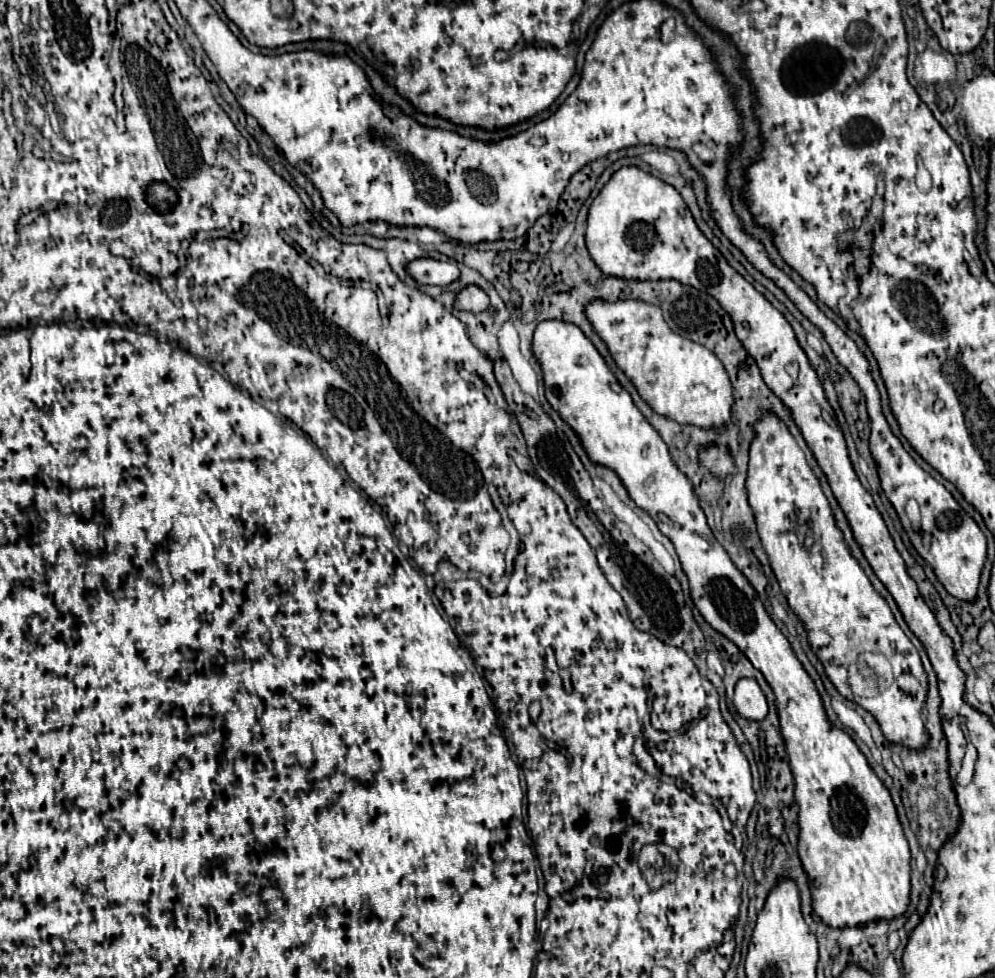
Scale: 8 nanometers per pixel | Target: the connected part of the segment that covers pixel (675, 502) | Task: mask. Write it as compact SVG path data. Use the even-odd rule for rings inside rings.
M561 320L539 322L533 332L531 350L543 370L547 402L563 418L563 422L567 422L575 430L591 462L611 468L623 482L629 498L641 510L645 510L655 520L659 530L673 542L683 572L689 578L691 598L705 622L729 640L733 640L769 682L777 698L781 736L785 740L791 772L795 778L795 802L799 806L801 828L799 856L809 876L815 914L831 928L865 926L867 922L891 920L905 914L911 902L911 852L889 790L869 768L863 752L857 748L853 738L829 722L813 680L793 654L787 638L769 618L753 586L735 568L729 554L715 540L713 532L707 526L707 518L699 506L699 500L697 496L693 496L693 486L689 484L687 476L673 464L665 442L661 440L657 430L645 420L645 416L641 416L629 392L621 388L601 354L591 344L591 340L575 324Z

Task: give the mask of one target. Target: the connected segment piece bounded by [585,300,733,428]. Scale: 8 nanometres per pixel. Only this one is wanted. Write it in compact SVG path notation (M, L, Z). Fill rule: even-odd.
M591 300L585 306L585 316L593 324L599 338L609 346L613 360L625 372L625 376L633 382L639 396L657 414L667 416L679 424L695 424L701 428L721 426L729 422L731 406L733 406L733 386L729 384L729 376L723 364L705 346L675 334L663 320L663 312L659 306L643 302L643 300L617 300L617 302Z

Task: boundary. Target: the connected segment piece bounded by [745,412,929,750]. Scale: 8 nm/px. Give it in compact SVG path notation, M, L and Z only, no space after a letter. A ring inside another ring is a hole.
M763 412L753 426L745 486L761 544L781 592L785 594L789 608L801 620L807 640L837 692L871 712L887 742L911 750L923 750L929 742L929 732L921 710L929 684L919 652L895 622L885 598L875 592L867 574L853 558L803 450L797 446L785 422L773 412ZM863 652L883 654L893 666L895 678L909 672L919 680L921 690L915 696L909 696L893 682L877 696L855 696L847 684L847 668Z

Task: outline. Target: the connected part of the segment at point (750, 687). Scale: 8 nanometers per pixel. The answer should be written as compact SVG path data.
M741 678L735 684L735 696L733 696L733 706L737 708L739 716L745 720L761 722L767 716L767 698L753 678Z

